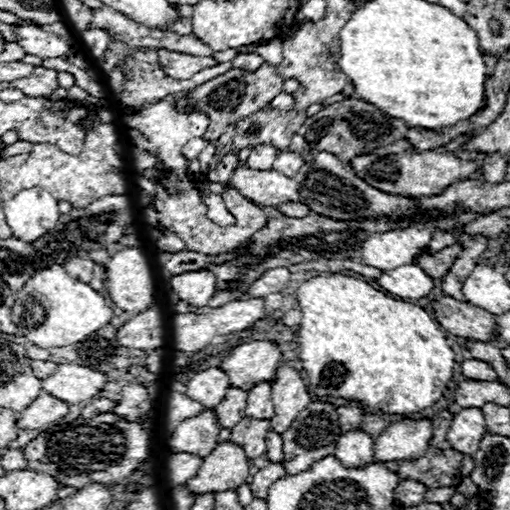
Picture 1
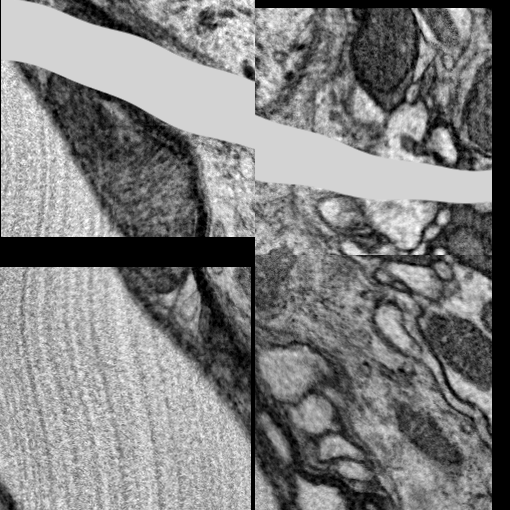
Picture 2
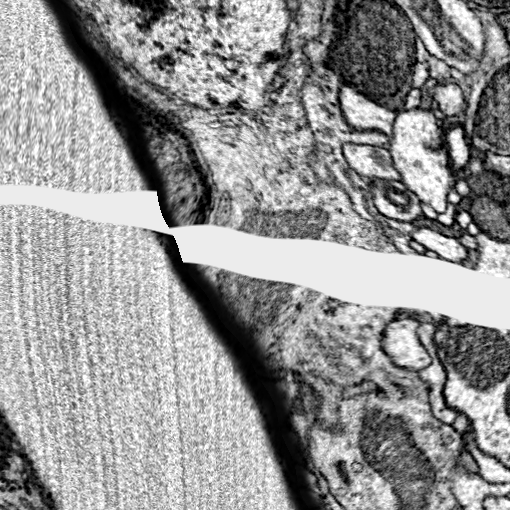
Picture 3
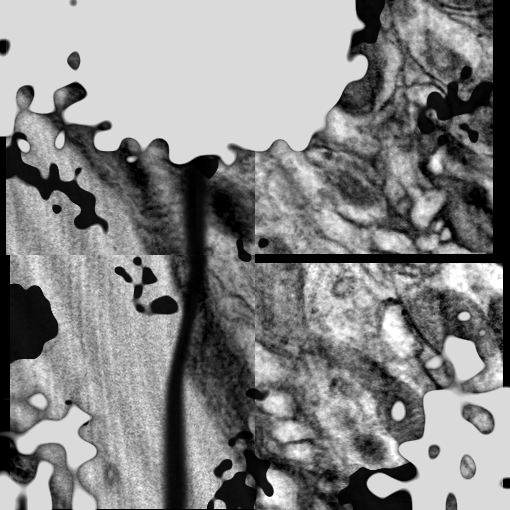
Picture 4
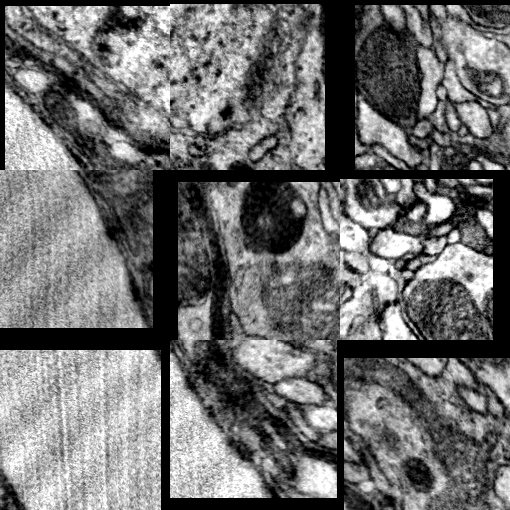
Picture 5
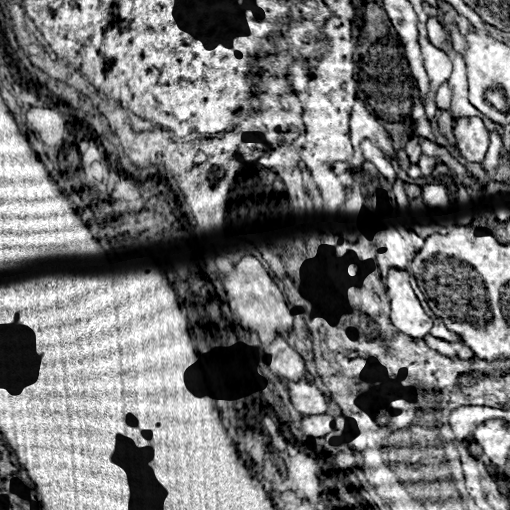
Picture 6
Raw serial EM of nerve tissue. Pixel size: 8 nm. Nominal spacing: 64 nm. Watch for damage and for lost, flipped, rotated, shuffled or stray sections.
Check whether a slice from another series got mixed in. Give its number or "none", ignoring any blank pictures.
1

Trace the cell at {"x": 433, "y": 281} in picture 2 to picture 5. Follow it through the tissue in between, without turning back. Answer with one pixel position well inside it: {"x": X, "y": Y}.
{"x": 393, "y": 245}

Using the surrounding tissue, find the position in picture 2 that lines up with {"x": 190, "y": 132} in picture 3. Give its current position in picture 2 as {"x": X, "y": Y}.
{"x": 196, "y": 160}

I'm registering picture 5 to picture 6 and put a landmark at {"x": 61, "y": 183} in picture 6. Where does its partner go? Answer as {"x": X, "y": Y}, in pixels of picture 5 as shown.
{"x": 49, "y": 126}

